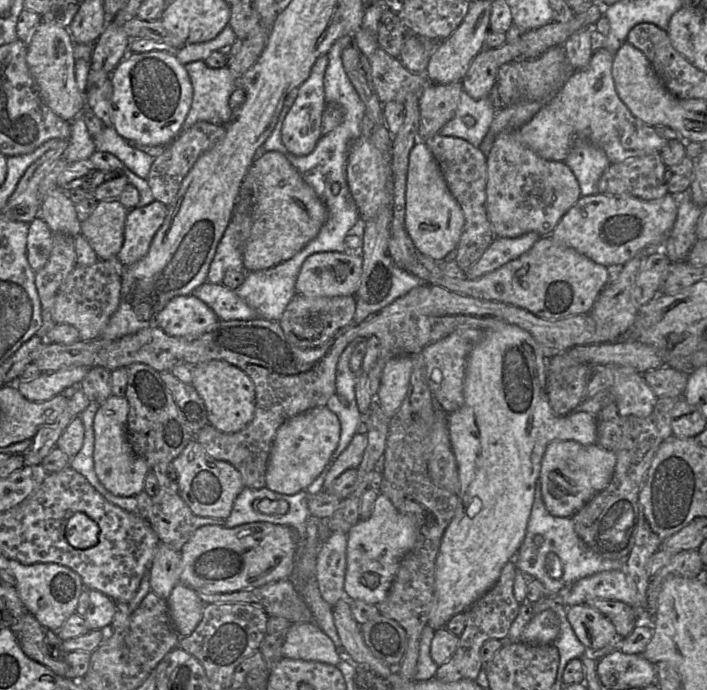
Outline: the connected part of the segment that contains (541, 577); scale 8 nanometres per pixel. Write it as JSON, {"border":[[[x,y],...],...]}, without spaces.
{"border":[[[538,479],[526,536],[513,561],[518,570],[539,580],[548,595],[557,595],[562,588],[587,576],[626,567],[626,558],[607,559],[592,551],[577,535],[572,518],[551,515],[543,502]]]}

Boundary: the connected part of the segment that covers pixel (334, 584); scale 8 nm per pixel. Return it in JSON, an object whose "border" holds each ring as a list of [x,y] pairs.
{"border":[[[332,531],[319,548],[316,563],[316,580],[323,600],[333,607],[345,597],[347,534]]]}

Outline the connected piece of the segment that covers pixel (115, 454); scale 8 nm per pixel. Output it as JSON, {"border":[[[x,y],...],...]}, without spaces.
{"border":[[[110,396],[98,407],[94,418],[94,470],[103,486],[112,494],[122,497],[137,496],[144,489],[148,472],[146,461],[135,454],[127,439],[129,404],[125,396]]]}

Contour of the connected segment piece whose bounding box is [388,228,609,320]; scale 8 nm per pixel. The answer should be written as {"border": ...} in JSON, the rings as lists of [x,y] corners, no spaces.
{"border":[[[405,228],[403,230],[391,230],[388,250],[397,267],[407,271],[406,268],[408,266],[411,273],[424,283],[440,286],[464,296],[510,304],[546,320],[559,320],[573,315],[589,313],[602,289],[609,282],[608,267],[594,262],[573,248],[555,242],[550,235],[540,237],[532,248],[519,258],[509,261],[500,268],[473,280],[452,278],[443,274],[436,261],[422,254],[415,247]]]}

